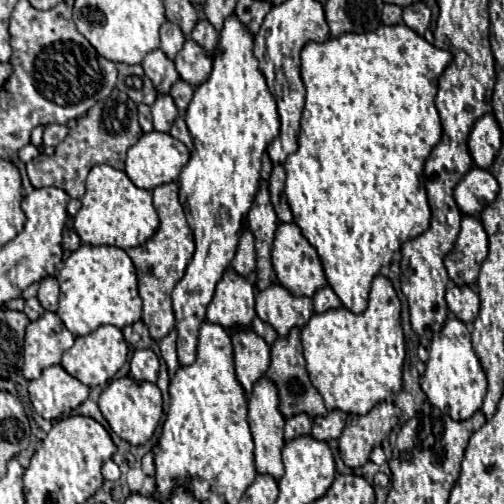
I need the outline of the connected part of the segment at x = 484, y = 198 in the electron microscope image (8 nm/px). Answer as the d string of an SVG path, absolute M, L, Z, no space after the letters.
M472 166L454 188L454 200L462 214L478 216L498 194L498 182L488 170Z

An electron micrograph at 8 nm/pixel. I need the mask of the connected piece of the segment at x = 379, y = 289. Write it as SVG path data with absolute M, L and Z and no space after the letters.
M378 274L372 280L370 300L364 312L354 314L348 308L332 308L322 314L314 314L308 324L302 328L302 346L304 346L304 358L306 368L310 374L310 380L314 388L322 394L328 410L344 410L354 414L368 414L376 402L388 400L390 392L402 390L402 364L404 364L404 334L400 326L400 300L396 296L396 290L392 282Z

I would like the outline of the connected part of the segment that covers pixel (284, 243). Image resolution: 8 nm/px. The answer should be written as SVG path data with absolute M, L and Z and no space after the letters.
M280 222L272 242L272 266L278 276L278 282L296 296L312 296L318 288L326 286L326 276L322 270L320 256L316 248L302 236L300 228L294 222Z

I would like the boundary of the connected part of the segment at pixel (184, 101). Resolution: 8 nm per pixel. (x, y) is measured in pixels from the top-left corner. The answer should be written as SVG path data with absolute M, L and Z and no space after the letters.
M180 78L172 84L170 96L174 98L174 102L176 102L176 106L178 106L180 112L184 112L188 108L188 102L192 100L192 90L194 90L194 86L188 84L188 82L184 82L184 80L180 80Z

